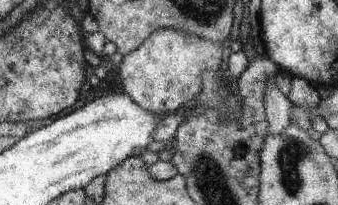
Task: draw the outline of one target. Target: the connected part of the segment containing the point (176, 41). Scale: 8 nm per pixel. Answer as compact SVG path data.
M176 29L155 30L131 53L123 56L119 77L123 91L143 109L158 116L190 105L202 90L202 73L218 70L223 63L223 46Z

